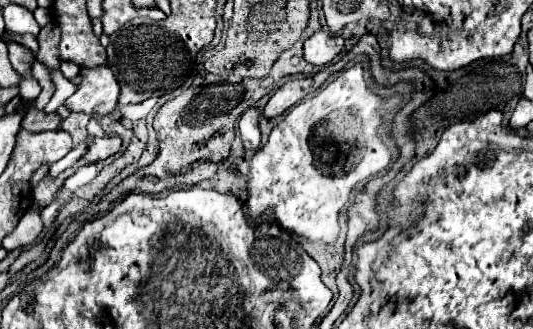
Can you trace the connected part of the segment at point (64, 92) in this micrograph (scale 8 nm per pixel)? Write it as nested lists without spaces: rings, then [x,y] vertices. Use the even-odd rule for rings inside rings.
[[[59,68],[49,70],[49,74],[51,74],[51,80],[53,80],[53,84],[55,84],[55,94],[53,94],[53,98],[49,100],[49,104],[45,106],[45,110],[47,110],[47,112],[55,112],[59,106],[65,104],[65,100],[67,100],[69,96],[75,94],[77,86],[75,86],[73,82],[69,82]]]

